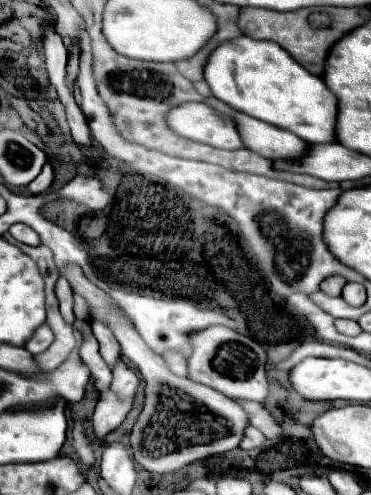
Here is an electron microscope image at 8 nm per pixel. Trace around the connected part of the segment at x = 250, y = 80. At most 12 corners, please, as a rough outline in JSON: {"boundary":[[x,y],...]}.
{"boundary":[[277,42],[209,56],[213,94],[311,144],[335,142],[337,96]]}

